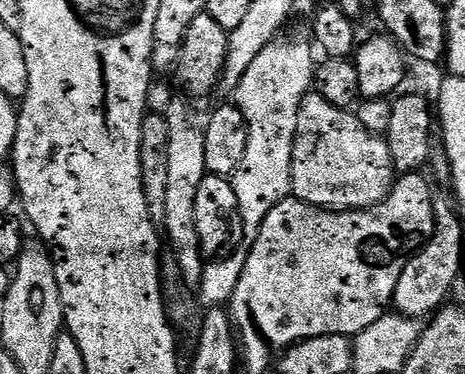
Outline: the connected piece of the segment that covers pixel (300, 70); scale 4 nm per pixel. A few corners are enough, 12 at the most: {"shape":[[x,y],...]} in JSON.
{"shape":[[273,41],[243,72],[249,125],[231,175],[241,256],[267,212],[293,193],[299,104],[315,86],[314,47]]}

